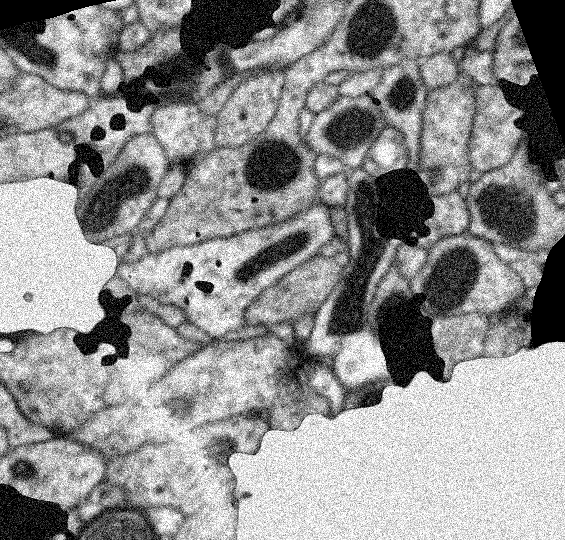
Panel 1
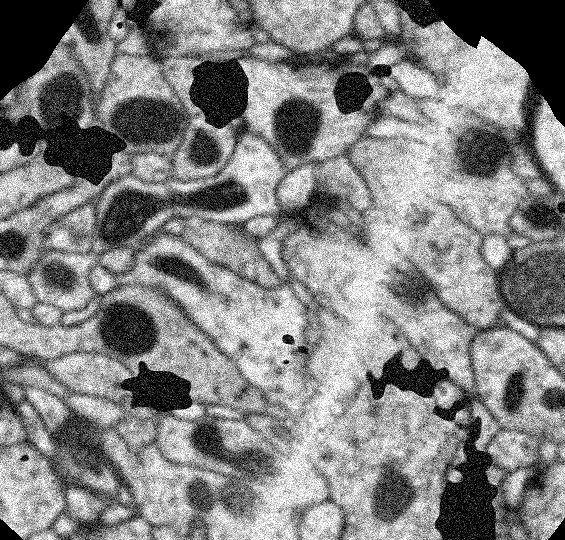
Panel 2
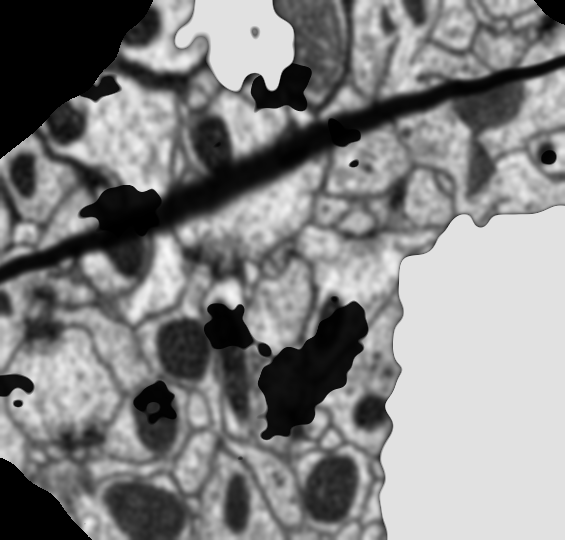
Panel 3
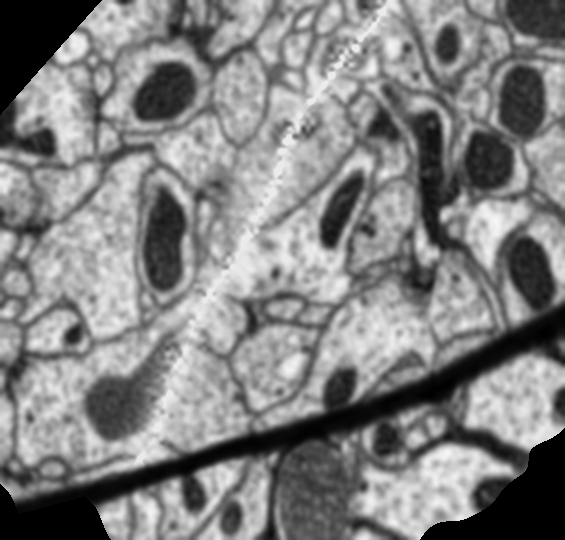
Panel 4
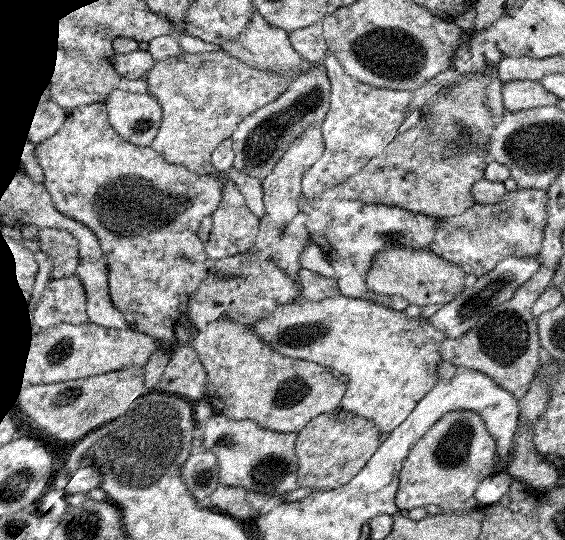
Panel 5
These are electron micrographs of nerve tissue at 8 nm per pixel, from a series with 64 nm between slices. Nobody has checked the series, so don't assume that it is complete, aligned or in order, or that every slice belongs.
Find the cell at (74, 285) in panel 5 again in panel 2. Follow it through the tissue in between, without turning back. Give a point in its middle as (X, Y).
(509, 450)

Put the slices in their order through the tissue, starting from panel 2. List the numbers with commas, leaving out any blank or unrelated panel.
2, 1, 4, 3, 5

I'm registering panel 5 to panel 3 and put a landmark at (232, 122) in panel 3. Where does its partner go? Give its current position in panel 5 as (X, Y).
(246, 466)

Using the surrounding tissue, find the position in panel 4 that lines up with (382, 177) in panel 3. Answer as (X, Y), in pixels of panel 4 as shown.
(264, 347)

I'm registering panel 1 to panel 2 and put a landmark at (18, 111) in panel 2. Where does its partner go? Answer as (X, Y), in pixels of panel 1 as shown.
(515, 168)

